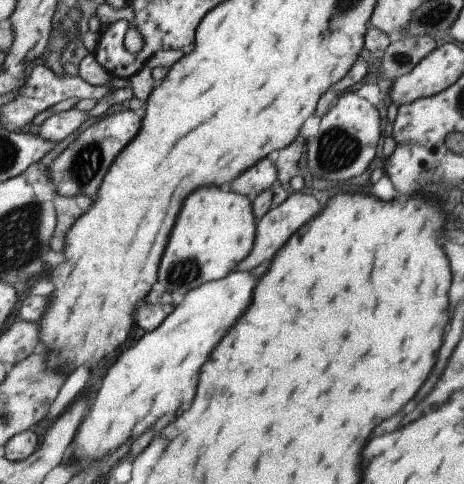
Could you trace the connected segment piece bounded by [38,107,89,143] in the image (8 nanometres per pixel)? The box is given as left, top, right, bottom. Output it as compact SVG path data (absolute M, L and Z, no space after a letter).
M72 107L66 111L56 113L43 121L40 124L38 135L57 143L63 140L65 136L69 136L71 132L75 132L88 118L87 111L79 111Z

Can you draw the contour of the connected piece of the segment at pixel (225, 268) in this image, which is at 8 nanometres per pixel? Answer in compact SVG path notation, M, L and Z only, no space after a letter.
M213 186L197 188L183 200L169 232L157 270L157 282L163 284L167 292L184 295L205 282L220 279L235 270L237 263L249 254L255 235L256 220L246 196Z

